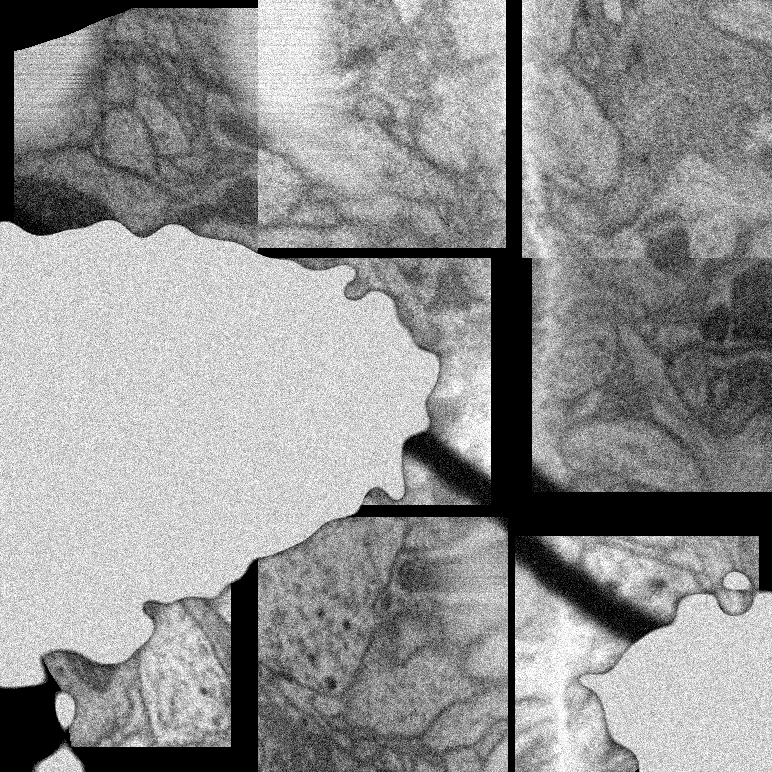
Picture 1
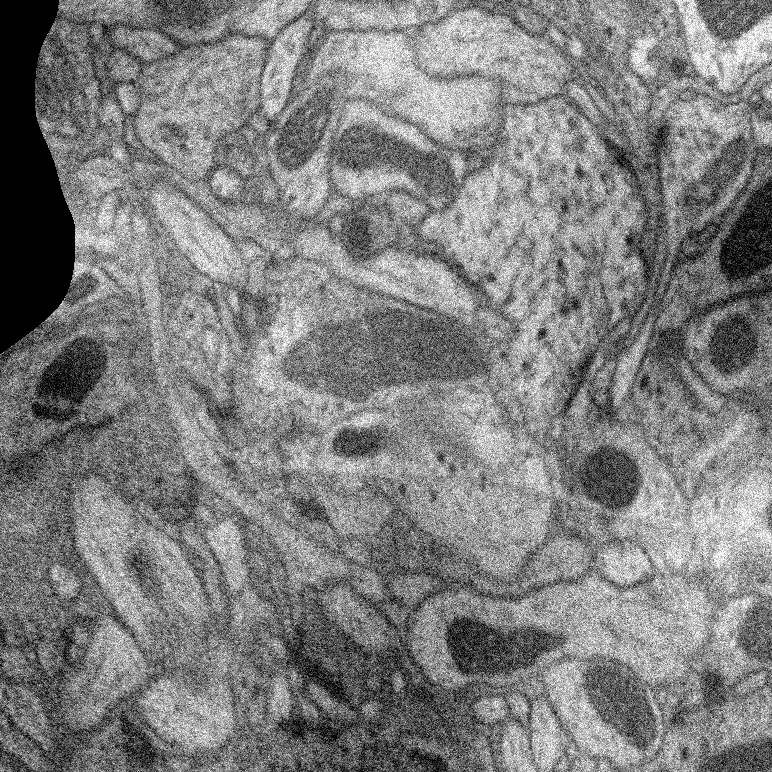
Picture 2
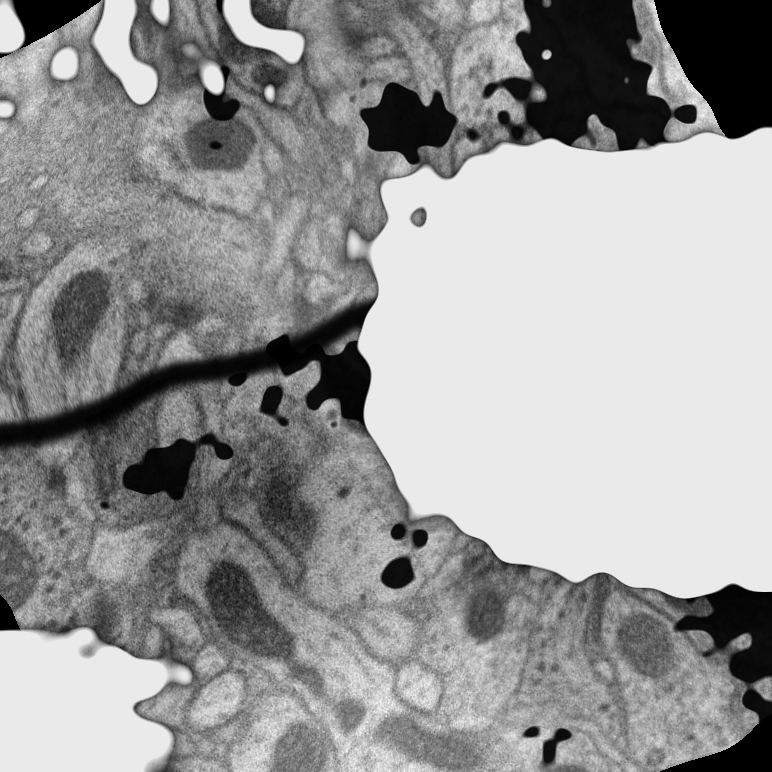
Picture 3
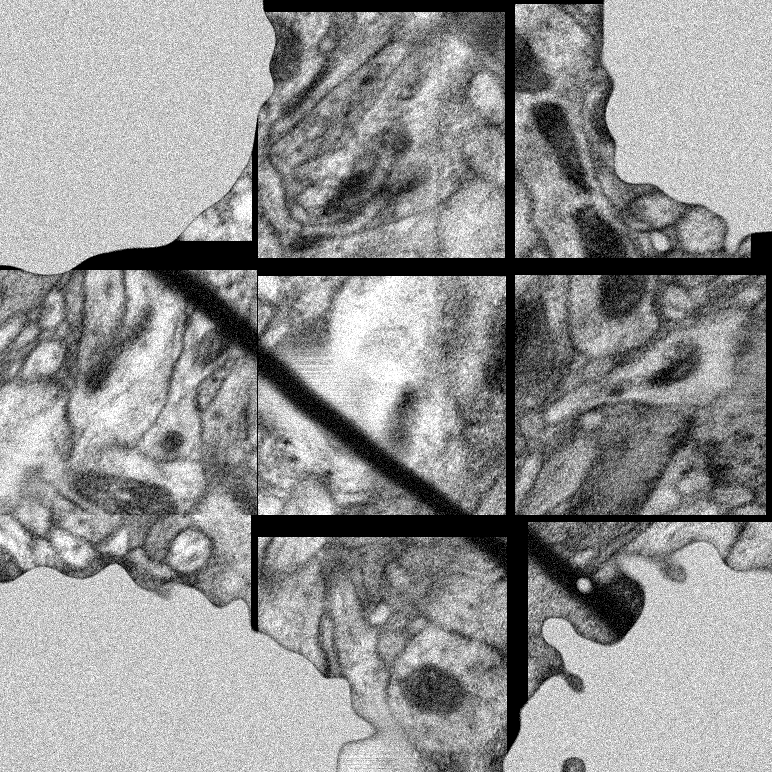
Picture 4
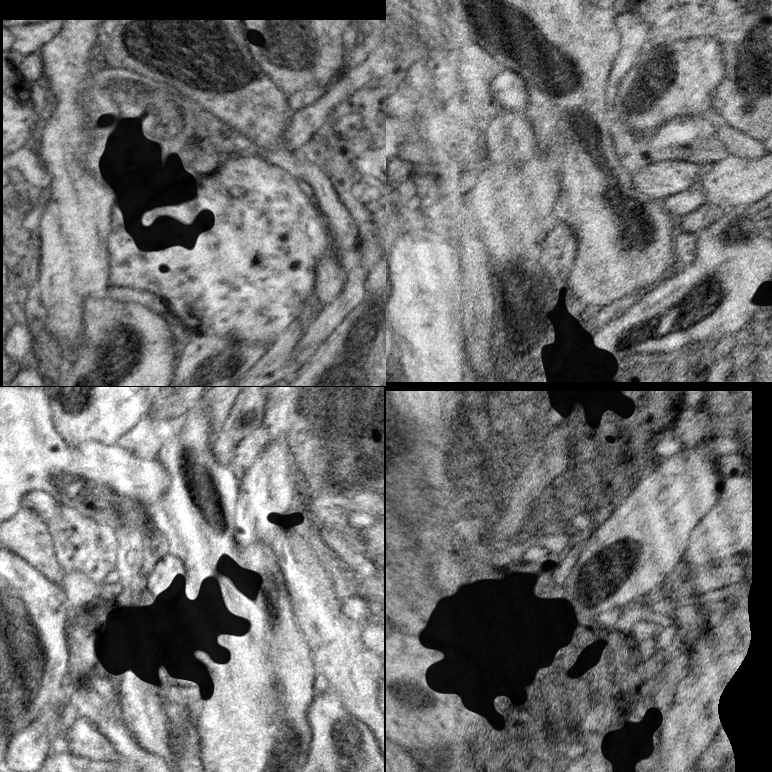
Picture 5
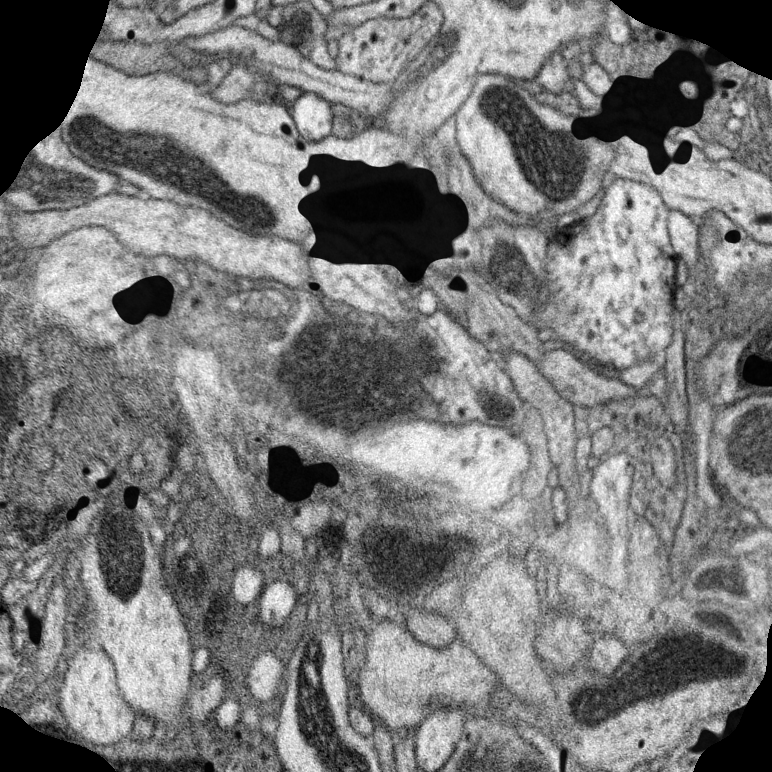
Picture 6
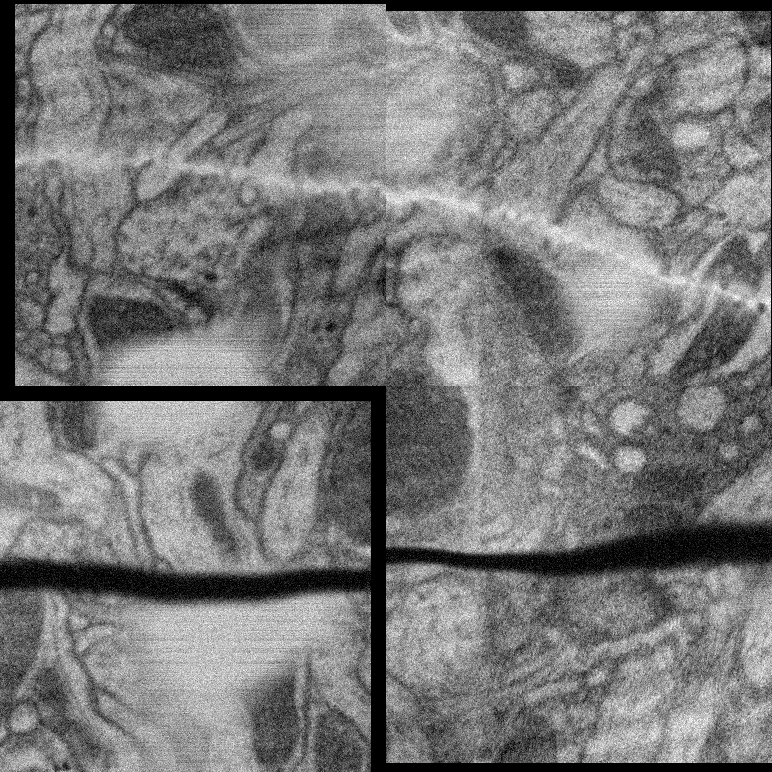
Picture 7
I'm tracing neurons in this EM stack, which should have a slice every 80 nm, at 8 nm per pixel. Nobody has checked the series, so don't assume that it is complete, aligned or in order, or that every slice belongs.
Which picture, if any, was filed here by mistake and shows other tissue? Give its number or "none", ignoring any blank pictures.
none

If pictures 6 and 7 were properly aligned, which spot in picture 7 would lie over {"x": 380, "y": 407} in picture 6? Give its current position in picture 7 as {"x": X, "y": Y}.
{"x": 422, "y": 396}

